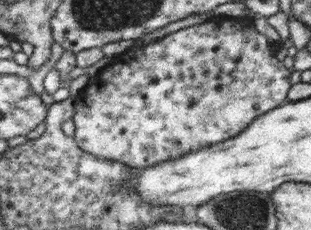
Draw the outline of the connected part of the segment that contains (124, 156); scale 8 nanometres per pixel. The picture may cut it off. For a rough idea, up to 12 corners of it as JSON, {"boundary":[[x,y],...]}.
{"boundary":[[248,18],[129,48],[72,137],[144,169],[282,105]]}

